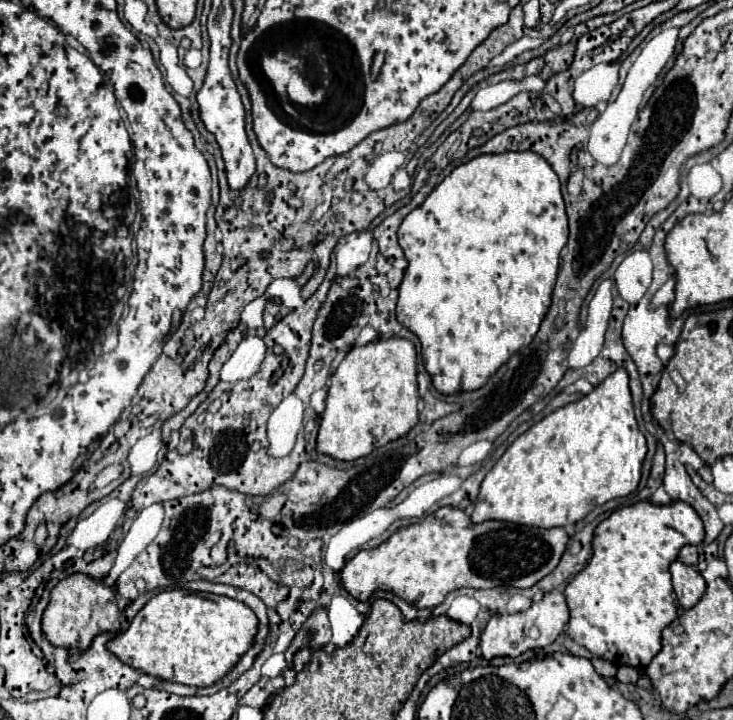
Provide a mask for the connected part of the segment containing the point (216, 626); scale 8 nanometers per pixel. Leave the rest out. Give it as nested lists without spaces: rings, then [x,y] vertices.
[[[164,590],[136,614],[126,632],[116,634],[108,642],[108,650],[144,674],[204,688],[224,678],[238,664],[254,644],[256,632],[256,614],[238,600],[216,594]]]

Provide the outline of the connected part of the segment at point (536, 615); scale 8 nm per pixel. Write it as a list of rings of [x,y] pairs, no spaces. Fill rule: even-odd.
[[[558,590],[548,592],[540,602],[534,602],[528,610],[518,614],[500,614],[488,620],[488,626],[480,638],[480,650],[486,660],[492,658],[516,658],[526,650],[544,648],[552,644],[566,624],[566,600]]]

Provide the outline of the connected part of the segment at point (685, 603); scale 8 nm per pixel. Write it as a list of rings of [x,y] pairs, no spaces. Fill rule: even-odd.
[[[680,560],[670,566],[670,574],[678,602],[682,604],[682,608],[692,608],[704,596],[706,580],[694,566],[686,566]]]

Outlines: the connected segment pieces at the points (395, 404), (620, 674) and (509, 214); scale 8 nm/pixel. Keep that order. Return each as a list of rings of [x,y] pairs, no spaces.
[[[388,338],[366,344],[364,348],[352,348],[342,364],[336,368],[330,378],[326,410],[320,416],[318,430],[318,454],[332,456],[334,460],[358,460],[368,456],[374,446],[382,446],[384,442],[392,442],[396,438],[406,436],[418,422],[418,384],[416,384],[416,348],[406,338]]]
[[[620,666],[618,668],[616,679],[622,683],[635,684],[640,677],[640,669],[630,666]]]
[[[534,152],[482,154],[454,168],[424,204],[404,218],[398,240],[408,260],[396,304],[398,322],[418,336],[424,366],[440,394],[478,390],[514,352],[532,342],[551,305],[558,254],[568,240],[558,176]]]

